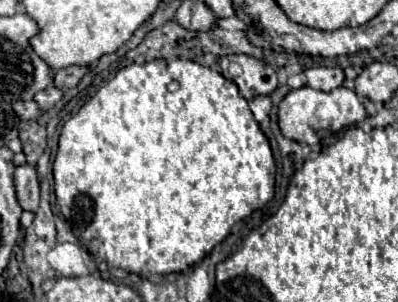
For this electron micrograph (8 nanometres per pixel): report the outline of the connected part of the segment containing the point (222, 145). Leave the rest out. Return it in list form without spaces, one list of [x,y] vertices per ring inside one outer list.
[[[156,59],[144,65],[132,63],[120,69],[114,79],[102,85],[98,93],[64,123],[58,139],[58,153],[53,161],[56,199],[74,235],[82,241],[82,245],[92,253],[96,261],[106,261],[110,267],[120,267],[140,277],[146,277],[146,273],[168,275],[174,271],[186,271],[190,265],[202,261],[218,243],[226,239],[234,223],[246,219],[256,209],[262,209],[274,197],[274,177],[276,161],[270,143],[262,133],[260,125],[256,123],[246,99],[236,89],[236,83],[228,81],[226,77],[222,77],[222,73],[210,67],[204,67],[188,59]]]

